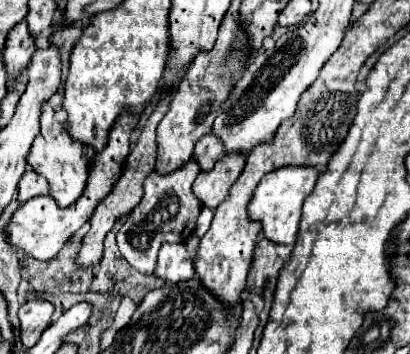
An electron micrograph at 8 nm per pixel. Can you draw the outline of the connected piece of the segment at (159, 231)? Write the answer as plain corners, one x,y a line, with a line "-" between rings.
188,161
180,169
172,173
152,171
144,181
144,197
134,207
134,211
122,223
116,241
122,257
140,273
154,273
158,261
158,249
162,243
184,243
186,237
194,231
196,219
202,211
200,199
192,193
192,183
200,173
200,165
196,161

